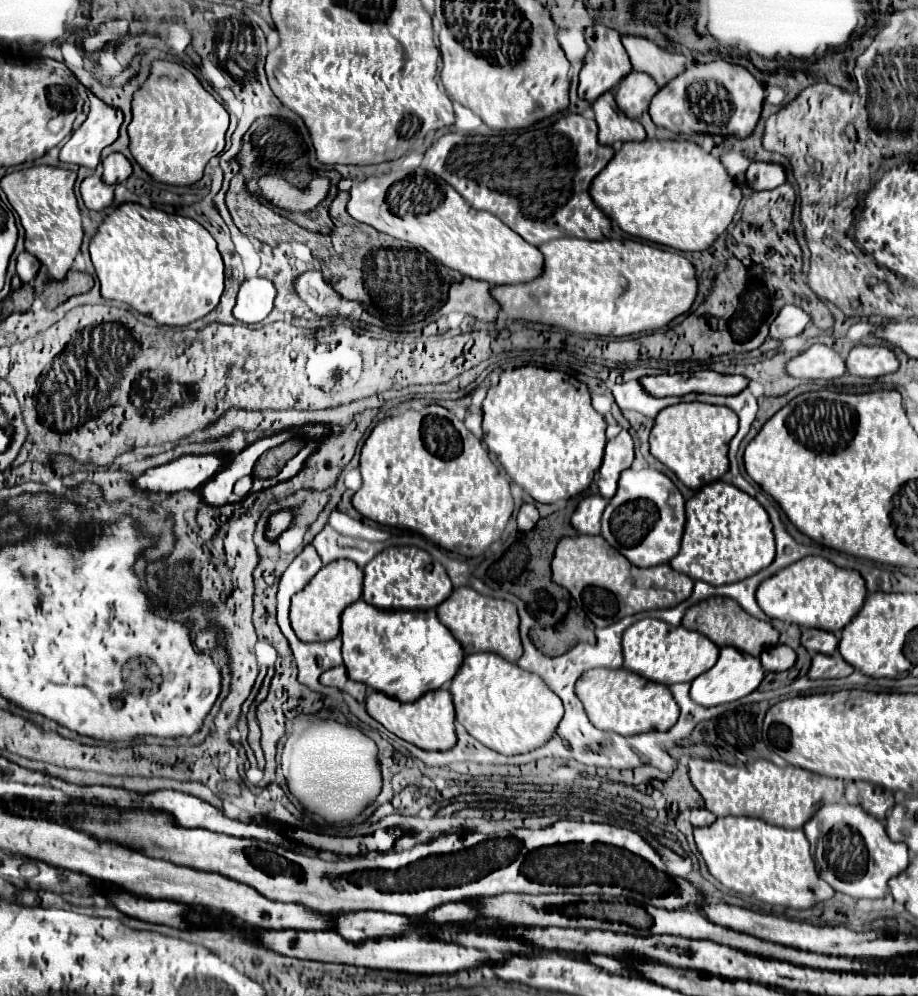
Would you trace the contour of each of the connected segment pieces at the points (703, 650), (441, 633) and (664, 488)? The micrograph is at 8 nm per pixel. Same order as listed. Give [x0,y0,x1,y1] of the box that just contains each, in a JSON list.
[[623,618,719,686],[341,600,463,702],[601,470,685,568]]

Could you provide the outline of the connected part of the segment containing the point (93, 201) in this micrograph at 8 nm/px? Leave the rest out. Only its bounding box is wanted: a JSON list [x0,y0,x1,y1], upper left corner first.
[81,174,113,210]

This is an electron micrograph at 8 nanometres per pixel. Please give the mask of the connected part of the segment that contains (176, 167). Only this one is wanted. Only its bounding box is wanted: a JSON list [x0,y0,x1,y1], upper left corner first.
[129,60,229,186]

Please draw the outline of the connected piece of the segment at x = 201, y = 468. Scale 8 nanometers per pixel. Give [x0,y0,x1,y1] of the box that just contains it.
[133,456,227,494]

